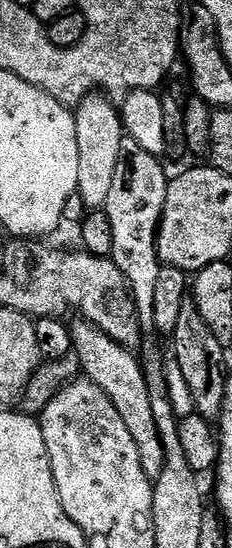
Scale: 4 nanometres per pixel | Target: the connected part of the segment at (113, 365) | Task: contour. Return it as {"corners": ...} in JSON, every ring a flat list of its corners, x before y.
{"corners":[[77,319,74,322,71,325,73,352,79,355,82,374,88,380,94,381,99,391,103,391,103,395,107,395,107,399,115,403,115,411,119,411,127,431,131,431,131,439,135,439,135,447,139,450,139,463,143,463,143,471,149,478,155,479,163,469,165,456,159,431,155,427,155,415,151,412,151,399,147,395,147,379,145,372,141,370,138,354,115,343,115,339,108,337,90,321]]}

